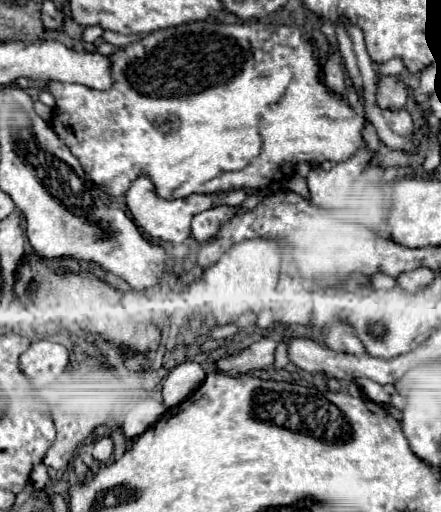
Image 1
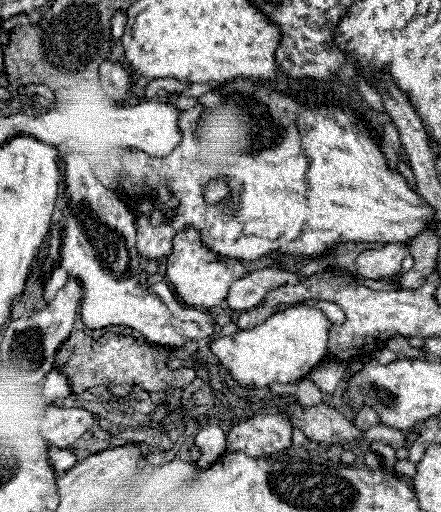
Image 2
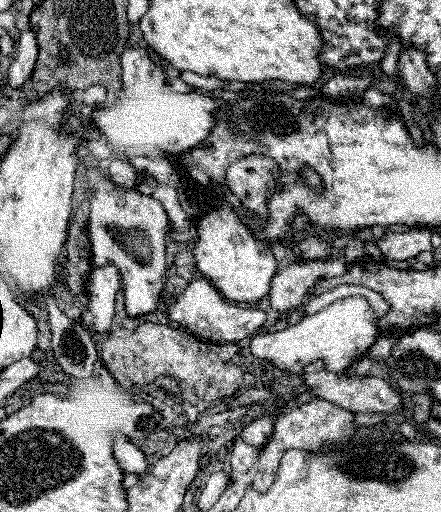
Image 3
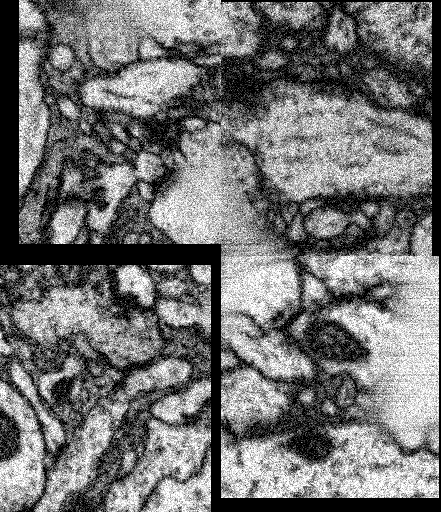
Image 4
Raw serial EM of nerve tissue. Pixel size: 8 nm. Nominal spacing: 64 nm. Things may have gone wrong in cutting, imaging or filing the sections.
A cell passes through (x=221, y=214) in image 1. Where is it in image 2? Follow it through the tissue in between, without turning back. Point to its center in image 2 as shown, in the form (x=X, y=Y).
(x=245, y=295)

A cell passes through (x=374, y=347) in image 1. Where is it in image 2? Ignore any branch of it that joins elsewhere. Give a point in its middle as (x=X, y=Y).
(x=407, y=391)

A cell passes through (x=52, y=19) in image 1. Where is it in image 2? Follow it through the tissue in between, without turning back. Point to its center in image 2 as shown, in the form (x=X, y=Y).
(x=117, y=83)

